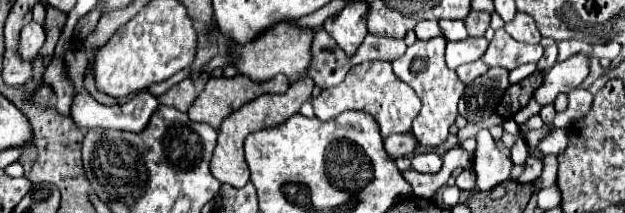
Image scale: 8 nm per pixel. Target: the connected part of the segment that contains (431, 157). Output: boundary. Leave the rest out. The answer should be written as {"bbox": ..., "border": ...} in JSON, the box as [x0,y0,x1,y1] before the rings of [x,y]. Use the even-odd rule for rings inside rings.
{"bbox":[412,153,442,173],"border":[[[422,153],[412,157],[412,167],[420,173],[436,173],[442,167],[442,157],[436,153]]]}

